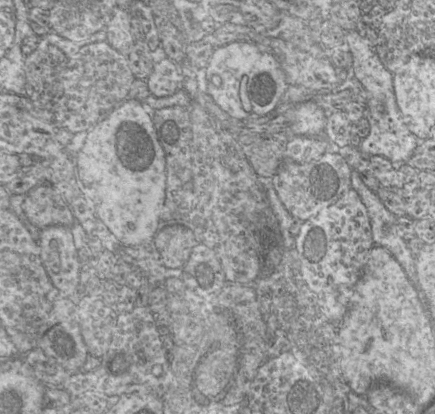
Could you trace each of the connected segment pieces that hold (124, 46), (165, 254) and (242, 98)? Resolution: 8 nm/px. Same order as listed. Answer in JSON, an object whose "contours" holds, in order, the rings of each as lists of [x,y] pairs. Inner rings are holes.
{"contours":[[[[127,7],[113,8],[106,32],[108,43],[114,49],[128,57],[135,40]]],[[[162,224],[153,239],[153,246],[169,272],[179,272],[184,267],[197,243],[193,230],[179,224]]],[[[250,41],[216,48],[206,67],[206,79],[208,94],[235,119],[259,118],[275,112],[289,86],[279,59]]]]}

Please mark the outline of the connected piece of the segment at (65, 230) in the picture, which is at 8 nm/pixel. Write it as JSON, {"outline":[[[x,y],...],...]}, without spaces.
{"outline":[[[48,226],[40,230],[38,240],[43,266],[61,294],[76,297],[81,263],[71,227]]]}

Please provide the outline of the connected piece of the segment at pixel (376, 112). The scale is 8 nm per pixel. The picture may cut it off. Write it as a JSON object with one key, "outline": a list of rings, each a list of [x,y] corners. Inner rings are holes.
{"outline":[[[357,30],[347,31],[345,41],[349,45],[353,57],[354,76],[367,92],[365,117],[369,121],[370,131],[358,149],[365,156],[381,155],[391,162],[407,163],[419,145],[419,139],[408,129],[398,108],[393,86],[393,74],[387,70],[368,41]]]}

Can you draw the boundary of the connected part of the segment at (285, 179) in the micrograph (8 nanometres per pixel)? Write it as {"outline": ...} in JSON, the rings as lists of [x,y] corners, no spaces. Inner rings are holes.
{"outline":[[[331,145],[331,149],[321,158],[309,163],[284,160],[276,174],[271,178],[279,199],[292,217],[306,221],[338,201],[351,188],[352,168],[337,153],[339,148]]]}

